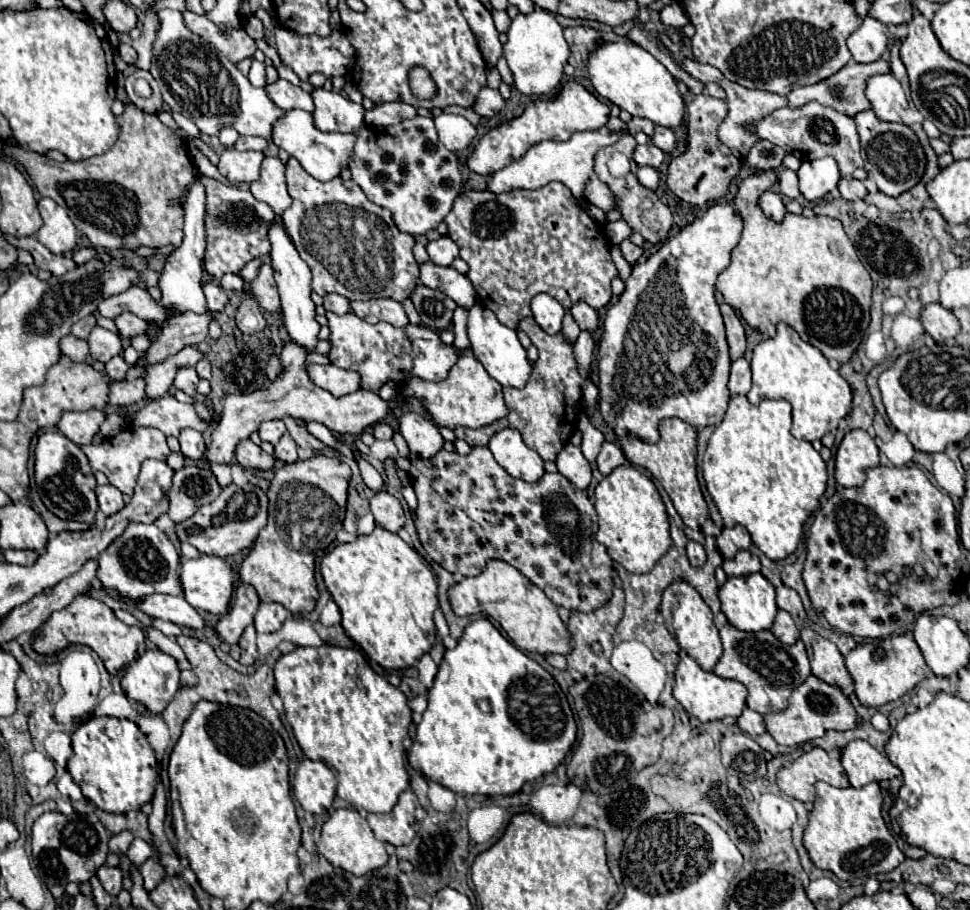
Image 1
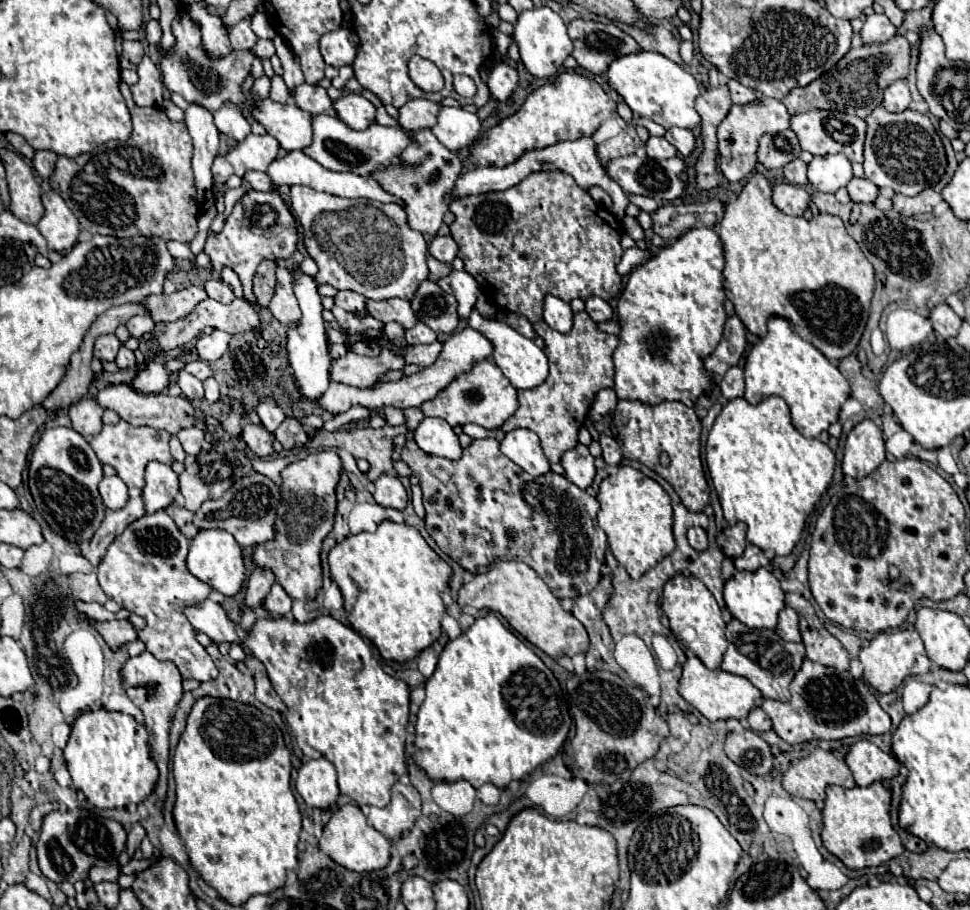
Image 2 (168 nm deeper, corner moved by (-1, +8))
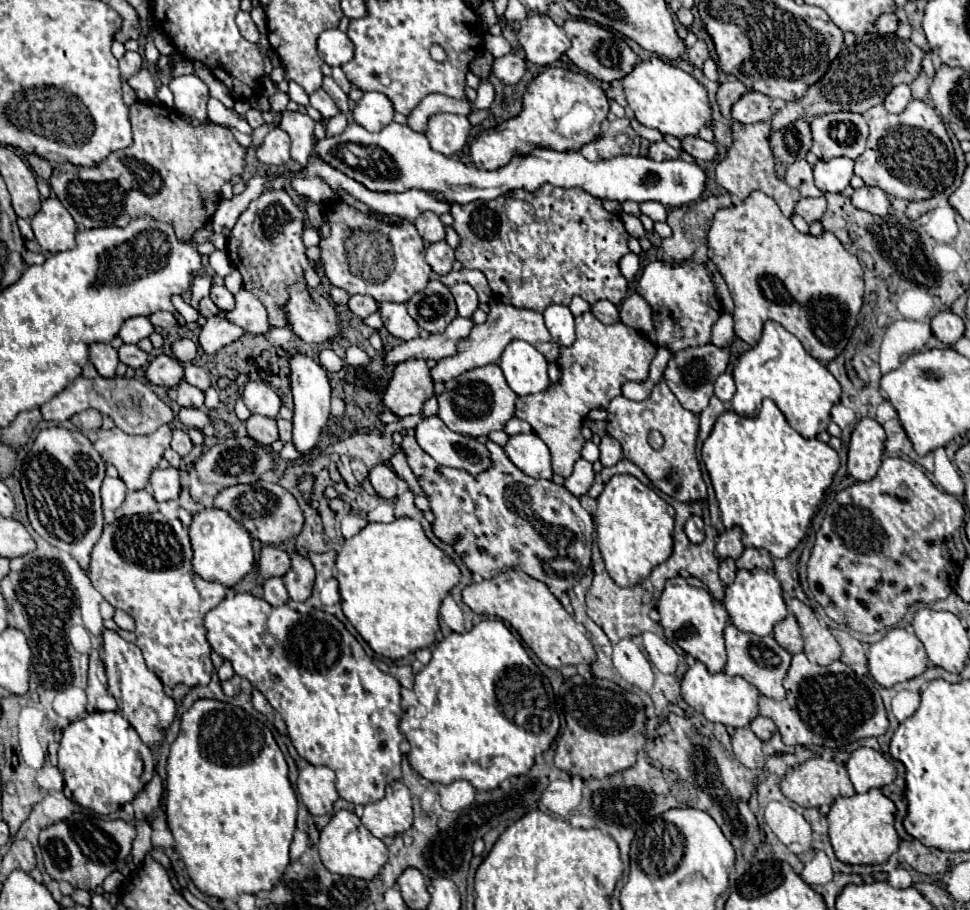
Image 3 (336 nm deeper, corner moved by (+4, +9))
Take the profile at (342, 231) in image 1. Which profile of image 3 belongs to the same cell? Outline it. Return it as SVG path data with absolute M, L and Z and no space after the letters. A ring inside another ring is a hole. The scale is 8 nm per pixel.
M308 200L306 204L308 204L306 214L314 228L320 228L324 220L330 222L332 228L330 238L320 240L322 250L320 266L326 278L334 286L344 288L350 294L368 294L376 302L404 302L404 304L416 292L426 288L432 270L424 262L424 242L412 222L404 222L400 224L400 228L388 228L388 224L376 224L376 220L360 216L360 212L352 212L348 204L332 202L322 206L312 204Z

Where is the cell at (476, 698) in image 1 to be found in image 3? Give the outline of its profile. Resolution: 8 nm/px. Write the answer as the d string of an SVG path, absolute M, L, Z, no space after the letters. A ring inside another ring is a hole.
M484 620L470 632L452 632L436 644L432 660L420 674L416 674L414 692L418 704L408 708L400 722L400 730L410 744L410 766L434 784L468 780L476 790L494 790L506 778L528 774L536 754L550 748L560 728L558 712L550 700L554 698L550 682L542 676L520 640L502 620Z

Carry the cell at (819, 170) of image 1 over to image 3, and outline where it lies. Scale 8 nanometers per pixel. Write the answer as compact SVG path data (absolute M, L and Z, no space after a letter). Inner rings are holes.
M832 158L818 160L814 166L814 180L822 192L842 192L854 174L854 160L850 158Z

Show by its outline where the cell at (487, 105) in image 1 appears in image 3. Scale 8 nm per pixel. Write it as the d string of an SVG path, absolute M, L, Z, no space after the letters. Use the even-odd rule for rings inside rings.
M506 54L506 56L494 60L492 70L504 84L516 84L524 76L526 64L528 62L524 58L516 56L516 54Z

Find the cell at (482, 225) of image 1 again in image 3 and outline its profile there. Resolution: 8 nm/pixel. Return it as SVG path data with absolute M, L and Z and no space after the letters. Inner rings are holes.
M542 184L534 194L528 192L528 204L534 212L532 218L528 218L528 224L516 224L508 220L506 200L510 198L502 196L490 202L474 200L472 204L454 204L450 208L450 214L454 216L454 230L462 240L460 248L456 250L456 260L460 260L464 268L480 270L488 278L494 300L536 312L544 312L552 304L568 306L572 296L582 296L590 304L596 304L598 300L610 300L618 306L624 300L628 294L628 282L620 274L618 262L630 252L630 234L626 232L620 216L604 210L602 200L588 196L588 192L580 188L556 188L552 184Z

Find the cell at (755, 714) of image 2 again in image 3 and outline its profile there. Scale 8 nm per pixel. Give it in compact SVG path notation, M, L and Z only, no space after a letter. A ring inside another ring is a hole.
M758 716L752 724L750 724L750 730L760 738L760 740L770 740L770 736L776 732L776 726L772 720L764 718L764 716Z

